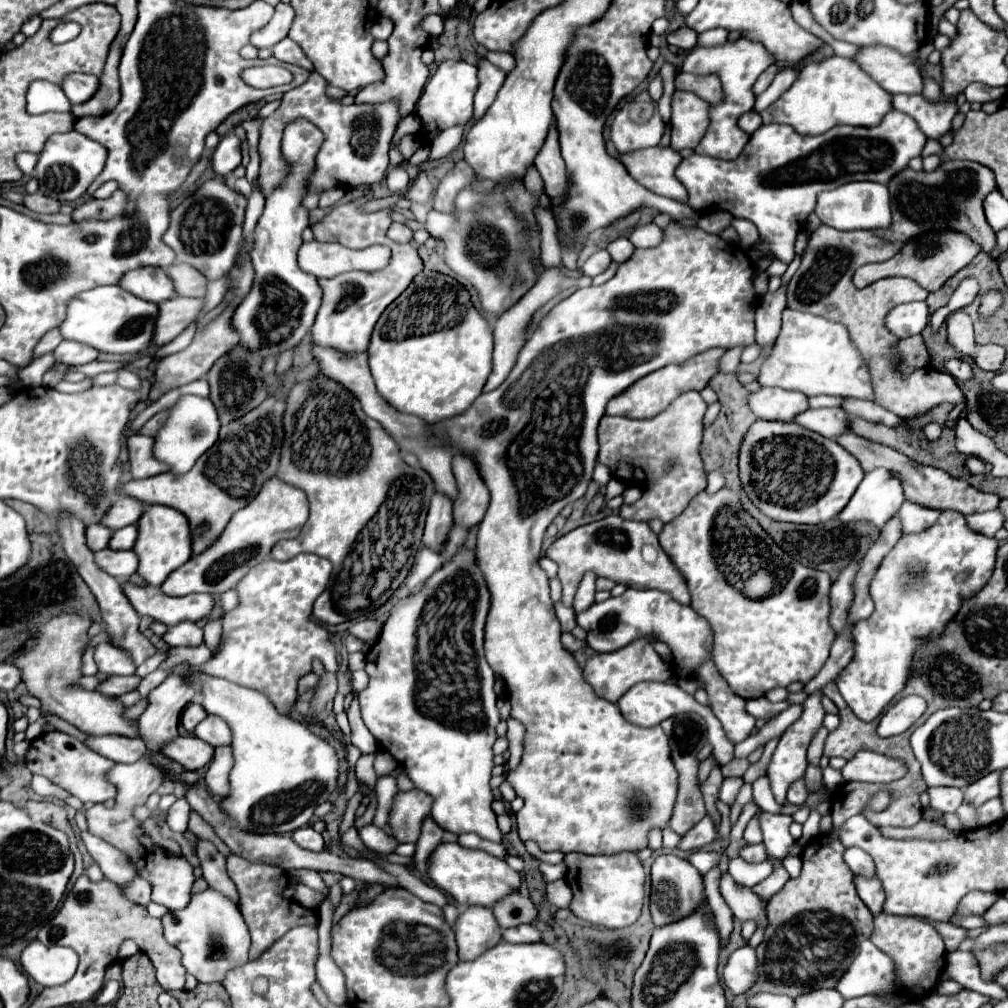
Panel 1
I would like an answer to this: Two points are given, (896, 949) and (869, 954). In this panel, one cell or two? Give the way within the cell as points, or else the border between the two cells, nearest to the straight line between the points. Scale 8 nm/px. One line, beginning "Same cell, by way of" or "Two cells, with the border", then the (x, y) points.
Two cells, with the border (869, 939), (892, 959), (895, 966), (893, 990), (877, 995)

